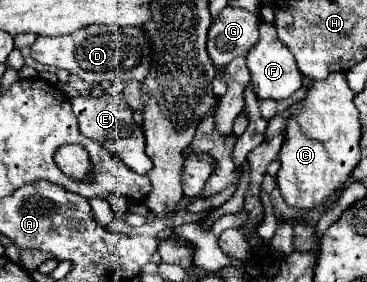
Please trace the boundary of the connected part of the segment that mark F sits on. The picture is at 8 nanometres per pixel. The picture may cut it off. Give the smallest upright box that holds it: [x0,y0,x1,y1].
[245,20,303,102]

